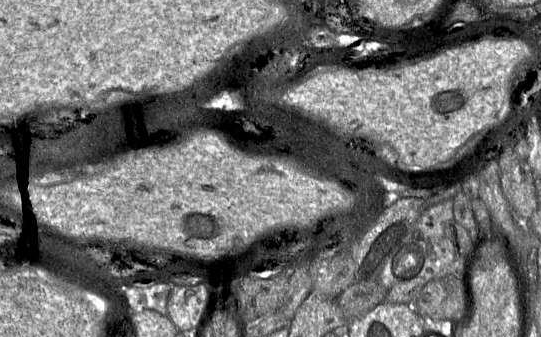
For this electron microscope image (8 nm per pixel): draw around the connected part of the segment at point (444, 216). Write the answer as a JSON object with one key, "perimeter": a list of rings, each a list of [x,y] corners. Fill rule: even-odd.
{"perimeter":[[[446,200],[428,207],[417,221],[418,235],[426,240],[440,239],[448,223],[454,222],[453,200]]]}

